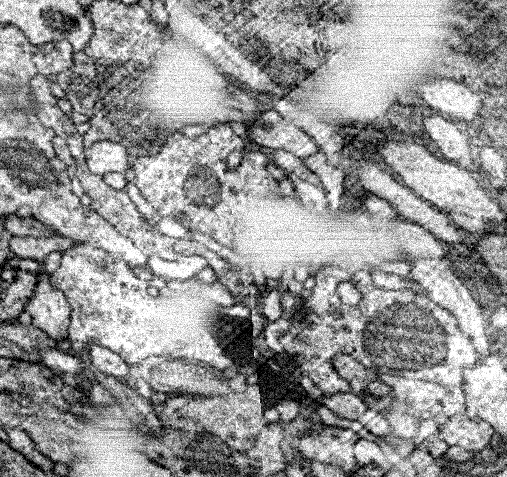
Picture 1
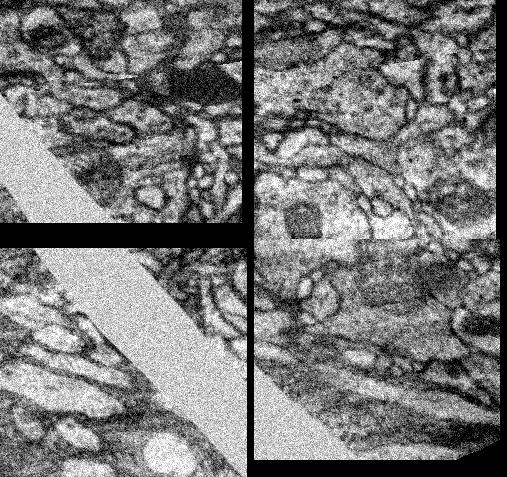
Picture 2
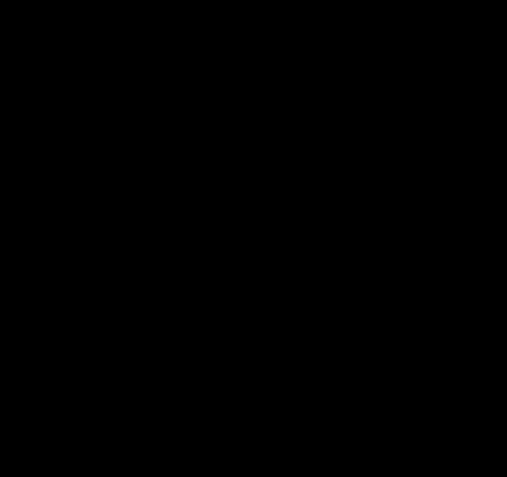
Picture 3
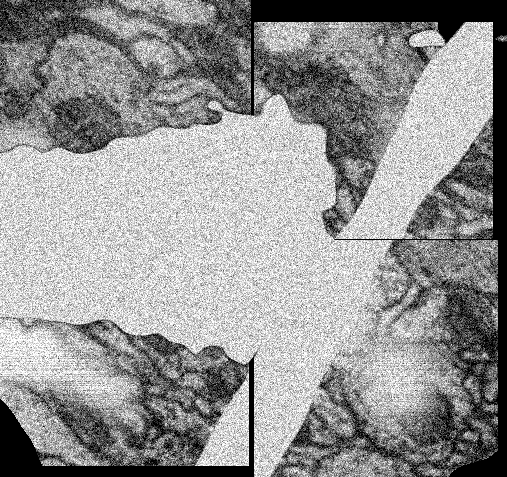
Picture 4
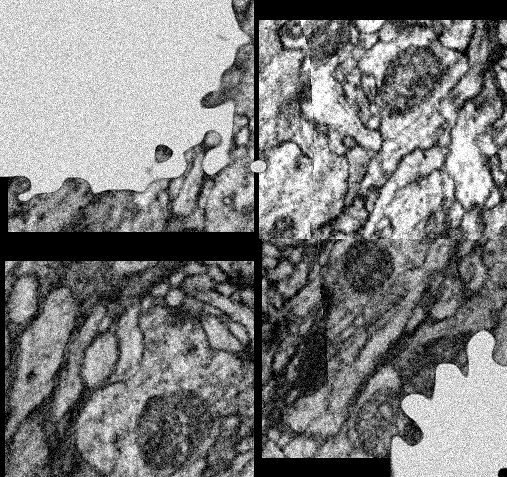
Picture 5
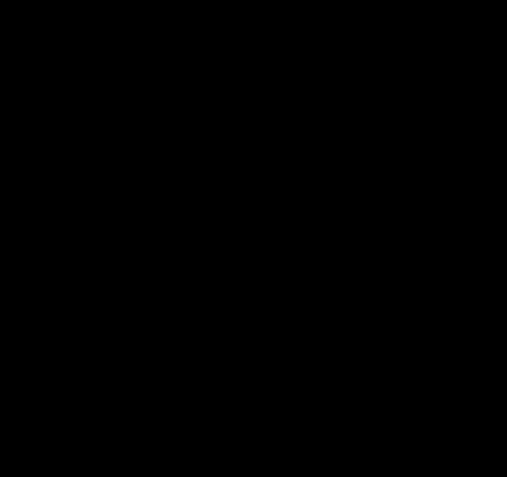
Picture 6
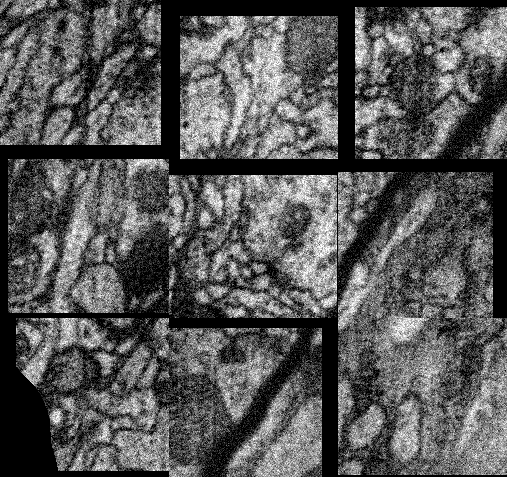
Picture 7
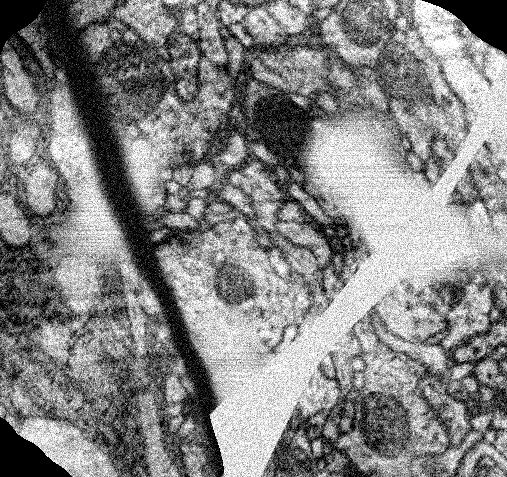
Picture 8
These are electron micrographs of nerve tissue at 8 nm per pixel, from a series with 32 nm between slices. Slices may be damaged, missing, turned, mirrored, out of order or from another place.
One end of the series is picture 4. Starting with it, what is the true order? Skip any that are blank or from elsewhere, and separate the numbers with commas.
4, 5, 7, 8, 2, 1

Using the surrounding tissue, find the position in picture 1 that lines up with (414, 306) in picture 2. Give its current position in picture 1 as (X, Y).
(120, 65)

